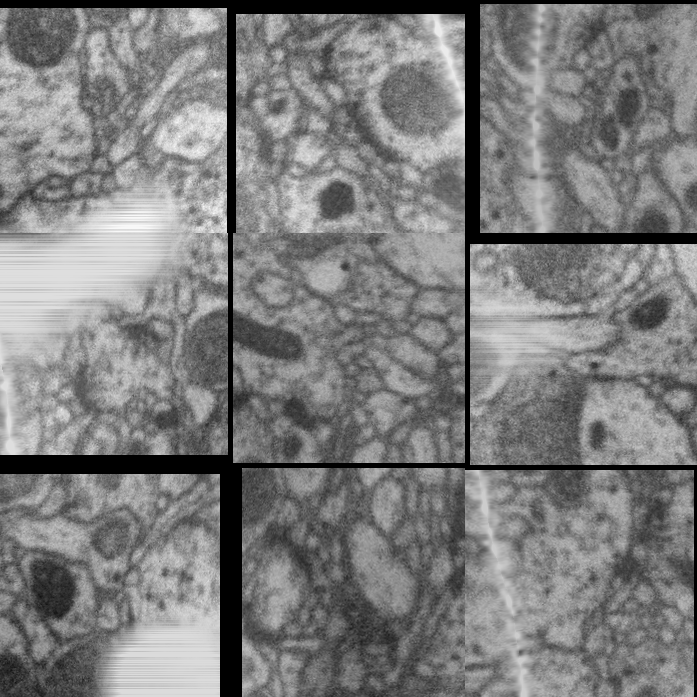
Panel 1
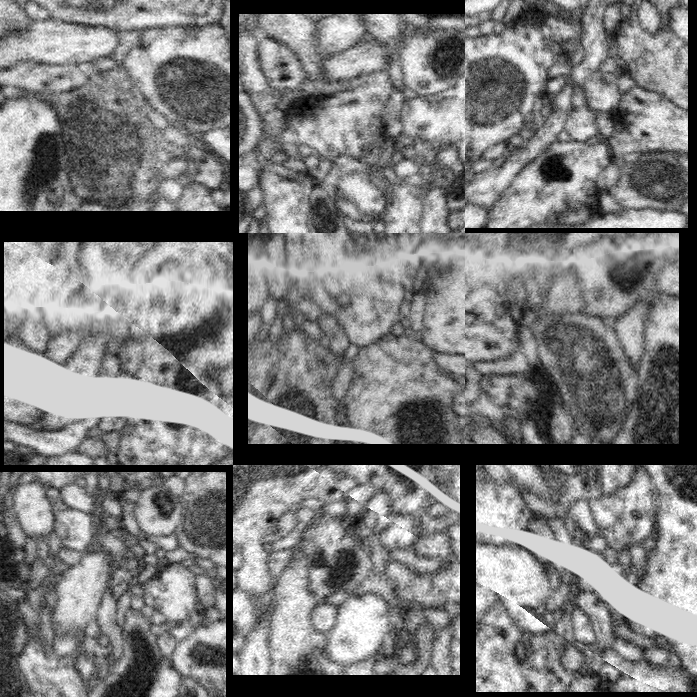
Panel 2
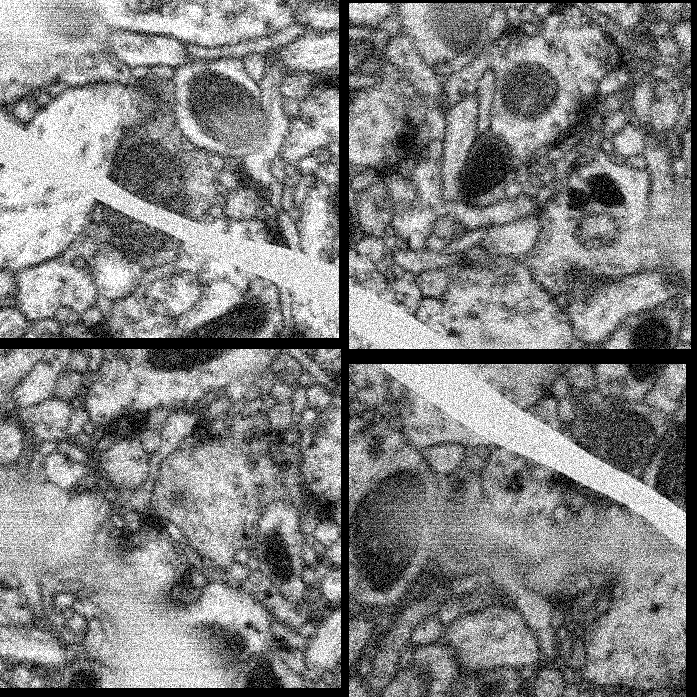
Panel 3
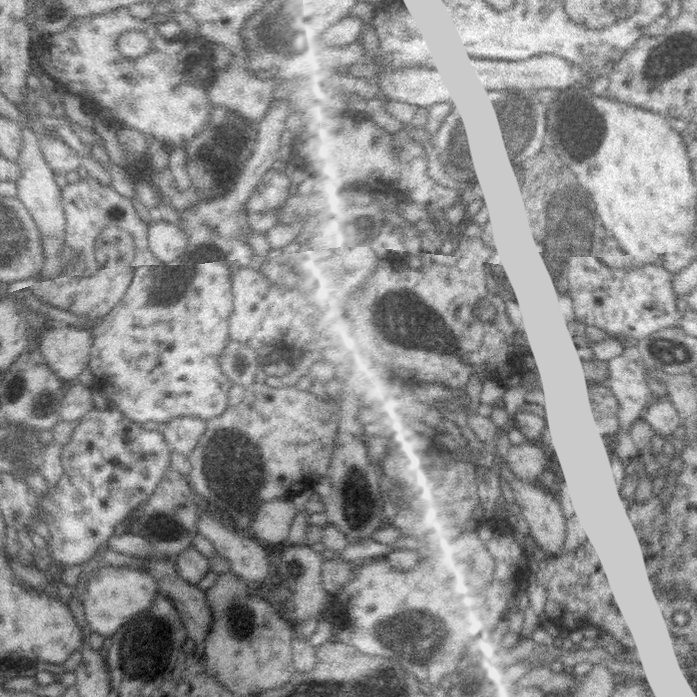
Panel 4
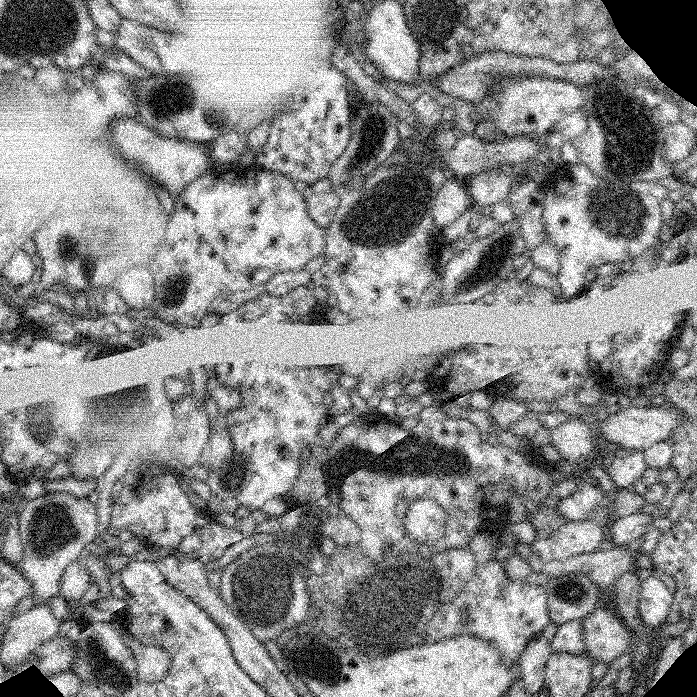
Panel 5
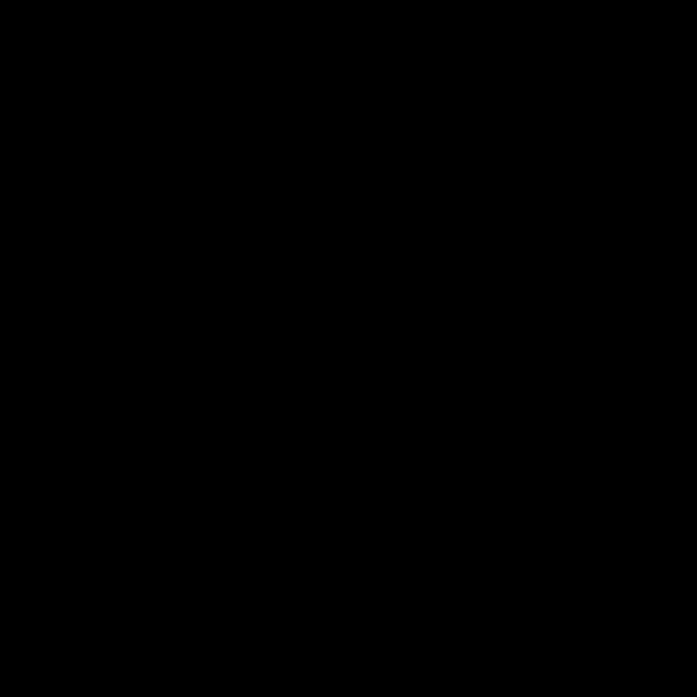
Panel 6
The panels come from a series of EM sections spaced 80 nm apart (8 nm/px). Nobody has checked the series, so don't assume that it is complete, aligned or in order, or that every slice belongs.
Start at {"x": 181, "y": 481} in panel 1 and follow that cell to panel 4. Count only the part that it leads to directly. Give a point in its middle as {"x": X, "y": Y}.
{"x": 166, "y": 242}

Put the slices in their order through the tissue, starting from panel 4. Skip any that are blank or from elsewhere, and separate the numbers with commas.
4, 5, 3, 1, 2

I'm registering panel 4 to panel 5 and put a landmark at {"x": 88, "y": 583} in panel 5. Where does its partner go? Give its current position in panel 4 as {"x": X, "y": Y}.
{"x": 362, "y": 35}

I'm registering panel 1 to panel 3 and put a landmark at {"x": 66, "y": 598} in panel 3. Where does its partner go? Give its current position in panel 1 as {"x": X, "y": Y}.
{"x": 378, "y": 640}

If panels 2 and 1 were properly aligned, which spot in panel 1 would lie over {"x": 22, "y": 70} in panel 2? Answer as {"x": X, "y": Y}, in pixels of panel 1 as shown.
{"x": 630, "y": 361}

